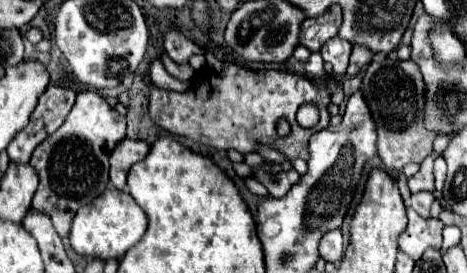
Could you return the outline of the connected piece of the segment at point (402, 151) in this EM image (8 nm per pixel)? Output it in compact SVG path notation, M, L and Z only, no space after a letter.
M374 57L362 79L362 95L372 111L372 119L378 129L378 157L386 169L404 169L408 163L422 163L432 153L432 143L438 137L436 131L428 131L424 125L426 85L420 67L414 61L400 61L396 57Z

